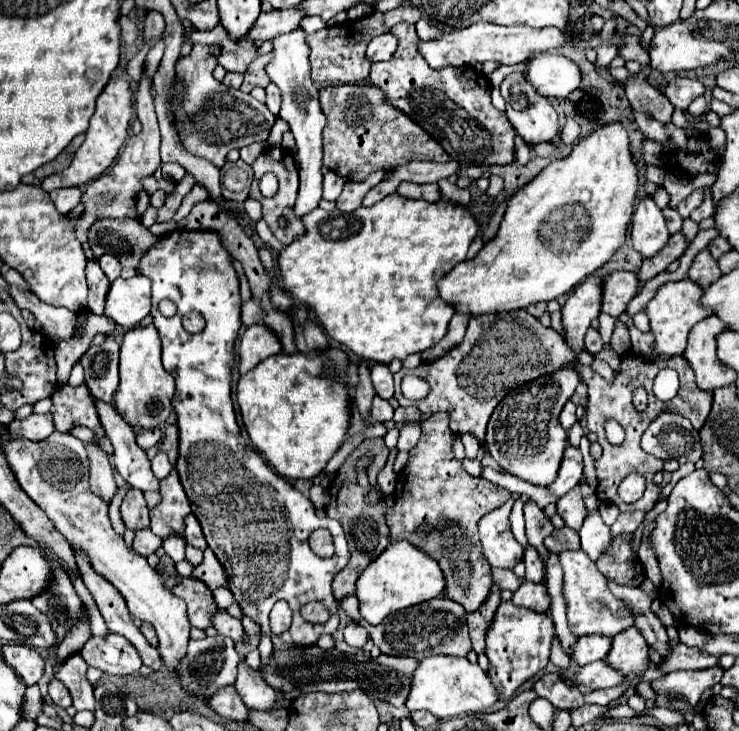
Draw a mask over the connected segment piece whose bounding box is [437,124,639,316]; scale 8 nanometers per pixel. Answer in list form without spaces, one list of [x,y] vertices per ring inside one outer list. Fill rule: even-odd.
[[[607,124],[607,128],[599,128],[599,130],[595,130],[595,132],[591,132],[591,136],[587,136],[587,138],[583,138],[579,144],[575,144],[573,146],[573,150],[571,150],[571,154],[567,154],[565,158],[561,158],[561,160],[553,160],[547,168],[543,168],[527,186],[523,186],[521,190],[517,190],[513,196],[511,196],[511,200],[509,200],[509,206],[507,206],[507,212],[505,212],[505,216],[503,216],[503,220],[501,220],[501,228],[499,228],[499,232],[497,232],[497,236],[489,242],[489,244],[485,244],[483,246],[483,250],[473,258],[473,260],[465,260],[465,262],[461,262],[461,264],[457,264],[447,276],[443,276],[443,280],[439,280],[439,294],[441,294],[441,298],[443,300],[447,300],[447,302],[451,302],[451,304],[455,304],[455,308],[457,310],[463,310],[463,312],[467,312],[467,314],[471,314],[471,316],[483,316],[483,314],[487,314],[487,312],[499,312],[499,310],[517,310],[517,308],[527,308],[529,304],[535,304],[535,302],[549,302],[549,300],[555,300],[555,298],[559,298],[559,296],[563,296],[563,294],[567,294],[567,292],[571,292],[583,278],[587,278],[589,274],[593,274],[595,270],[599,270],[605,262],[609,262],[609,258],[617,252],[617,248],[619,246],[623,246],[623,242],[625,242],[625,232],[627,232],[627,226],[629,226],[629,220],[631,220],[631,214],[633,214],[633,210],[635,210],[635,198],[637,198],[637,190],[639,190],[639,178],[637,178],[637,166],[635,166],[635,160],[633,160],[633,154],[631,154],[631,148],[629,148],[629,136],[627,136],[627,130],[623,128],[623,124]],[[549,218],[551,220],[563,220],[563,226],[561,224],[547,224],[549,222]]]

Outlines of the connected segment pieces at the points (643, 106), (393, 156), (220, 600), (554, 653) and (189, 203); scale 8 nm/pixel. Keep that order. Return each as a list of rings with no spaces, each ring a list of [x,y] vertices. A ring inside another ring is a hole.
[[[629,78],[625,82],[625,92],[627,92],[627,98],[629,98],[633,110],[649,112],[661,124],[669,124],[671,122],[673,114],[671,102],[659,90],[655,90],[647,80]]]
[[[341,84],[319,90],[319,100],[327,116],[323,128],[323,166],[347,180],[365,180],[379,168],[393,170],[411,160],[441,162],[445,150],[413,120],[389,106],[383,92],[373,86]]]
[[[217,588],[217,590],[213,592],[213,598],[215,598],[217,608],[223,608],[223,610],[233,602],[233,594],[231,594],[227,588]]]
[[[555,638],[553,640],[553,648],[551,648],[551,662],[559,668],[559,670],[567,670],[569,668],[569,664],[571,664],[571,660],[569,660],[569,656],[561,650],[561,644],[559,644],[559,640]]]
[[[195,184],[193,190],[191,190],[191,192],[187,194],[187,198],[183,200],[183,204],[179,206],[179,210],[175,212],[173,220],[175,220],[175,222],[181,222],[181,220],[189,214],[189,210],[193,208],[193,204],[197,204],[197,202],[201,202],[201,200],[207,200],[207,198],[209,198],[207,190],[205,190],[201,184]]]

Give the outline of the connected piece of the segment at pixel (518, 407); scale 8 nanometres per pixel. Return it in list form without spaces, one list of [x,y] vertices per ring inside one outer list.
[[[563,368],[559,372],[523,384],[499,402],[499,408],[495,408],[487,424],[485,444],[505,472],[535,486],[549,486],[555,482],[559,464],[563,460],[563,450],[567,446],[567,432],[559,424],[559,412],[573,396],[577,384],[577,372],[573,368]]]

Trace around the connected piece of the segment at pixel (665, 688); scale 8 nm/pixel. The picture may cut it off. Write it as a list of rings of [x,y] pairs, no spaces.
[[[713,666],[705,670],[685,670],[685,672],[669,672],[665,678],[651,682],[651,688],[657,694],[681,694],[691,706],[697,706],[701,694],[713,688],[723,676],[723,668]]]

